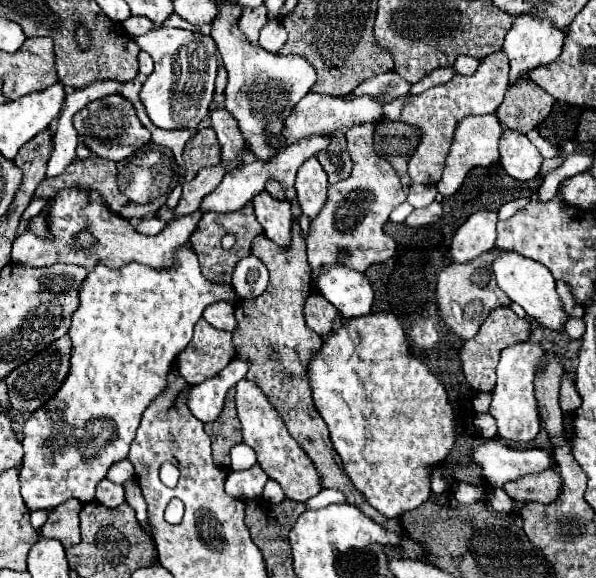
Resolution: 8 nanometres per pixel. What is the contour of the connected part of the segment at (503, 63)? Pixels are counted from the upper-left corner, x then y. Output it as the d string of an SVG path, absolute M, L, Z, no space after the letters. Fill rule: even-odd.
M503 51L487 55L481 61L481 65L477 67L477 71L469 77L459 75L459 73L455 73L455 77L453 77L453 73L455 71L451 67L435 69L425 79L411 85L409 93L421 93L421 95L409 95L403 103L401 121L419 129L419 145L417 145L413 157L409 159L411 185L417 185L417 183L437 185L443 175L445 159L449 155L457 125L469 115L495 113L497 107L503 103L503 95L507 91L507 73L509 73L509 61ZM451 77L453 77L453 81L449 81ZM433 85L437 85L437 87L433 87ZM429 87L433 87L433 89L429 89Z

